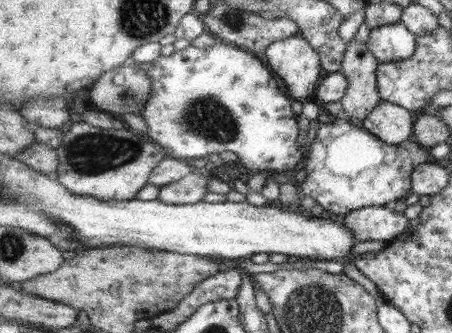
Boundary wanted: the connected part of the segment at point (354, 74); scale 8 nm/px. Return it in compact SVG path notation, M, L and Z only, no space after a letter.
M349 41L341 71L349 80L349 88L340 103L345 116L354 122L364 121L383 101L377 80L379 64L366 43Z

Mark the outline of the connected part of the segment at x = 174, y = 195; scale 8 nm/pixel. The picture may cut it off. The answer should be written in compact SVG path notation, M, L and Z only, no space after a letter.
M197 170L177 182L162 186L158 200L169 205L193 205L203 202L207 192L209 177Z

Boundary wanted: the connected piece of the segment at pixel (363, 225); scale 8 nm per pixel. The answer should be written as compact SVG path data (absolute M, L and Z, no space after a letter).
M371 206L342 216L345 225L353 229L359 241L381 240L391 242L401 236L410 226L410 220L392 206Z

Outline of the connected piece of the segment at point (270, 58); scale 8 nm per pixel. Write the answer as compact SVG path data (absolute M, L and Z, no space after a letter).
M294 36L267 47L265 61L287 83L291 98L310 100L322 80L322 59L306 38Z

